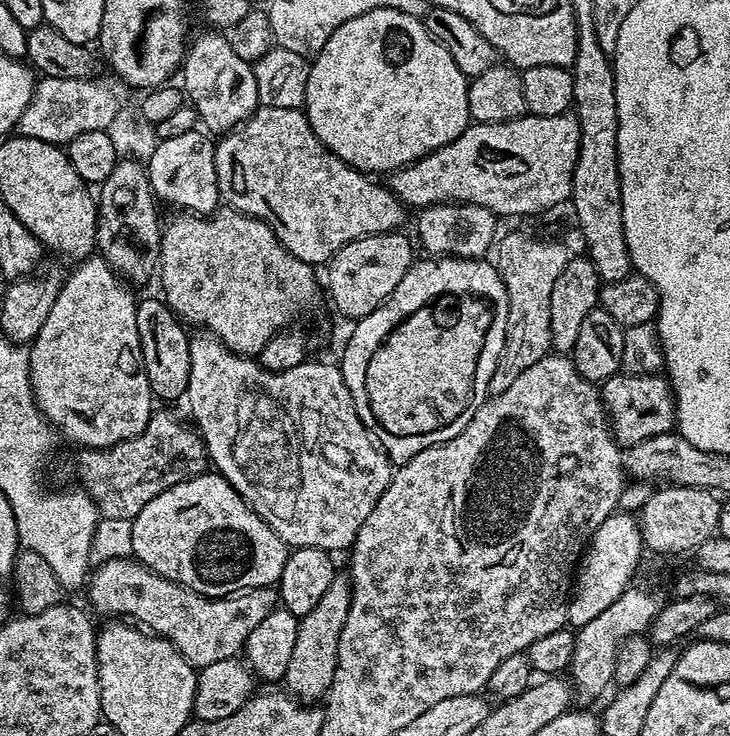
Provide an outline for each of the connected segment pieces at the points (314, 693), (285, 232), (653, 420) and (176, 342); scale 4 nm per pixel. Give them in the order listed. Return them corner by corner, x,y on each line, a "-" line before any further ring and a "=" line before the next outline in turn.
338,574
330,582
326,594
310,610
310,614
299,617
298,638
294,638
294,651
290,653
290,666
286,666
286,674
282,681
283,687
291,695
304,702
320,702
327,697
328,687
334,682
334,670
338,666
338,640
342,638
342,626
346,626
346,614
350,614
352,601
352,586
349,577
=
259,107
252,117
233,128
231,132
223,133
215,141
216,153
214,154
214,166
216,167
216,177
218,178
218,190
220,191
220,199
231,211
241,212
247,216
257,216
260,220
265,220
274,230
274,234
282,242
282,246
286,250
290,250
290,254
294,254
294,258
298,258
302,262
313,266
327,265
332,255
338,250
342,250
342,246
346,246
346,242
357,240
363,236
370,234
382,234
383,232
394,232
401,227
400,223
404,220
404,212
406,213
406,205
393,194
391,187
375,184
375,179
369,178
365,173
360,172
356,168
351,168
346,162
342,162
342,158
338,158
333,154
327,146
316,137
314,130
310,126
308,116
299,108
266,108
=
614,375
603,381
602,399
604,409
608,412
612,434
616,443
621,446
646,442
646,438
654,438
676,428
676,398
667,375
=
141,299
136,305
138,338
142,346
142,358
150,390
157,401
176,400
185,395
190,382
190,336
179,316
164,303
163,299

